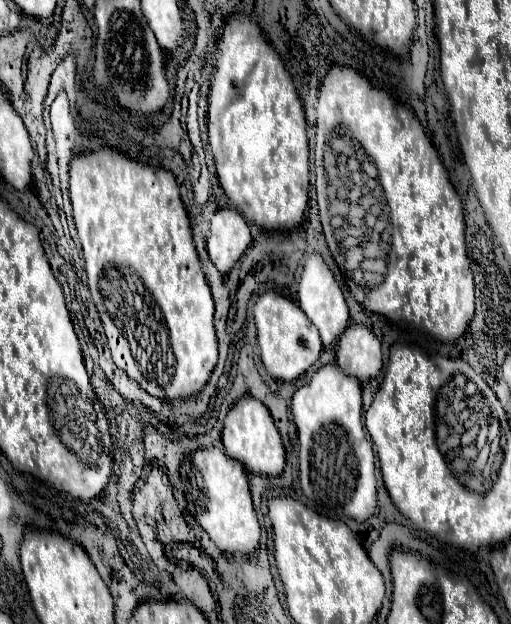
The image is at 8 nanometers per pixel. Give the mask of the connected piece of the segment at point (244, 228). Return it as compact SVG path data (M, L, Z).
M217 210L211 218L211 230L207 238L207 252L217 270L221 274L227 274L249 244L251 232L247 220L237 210Z

